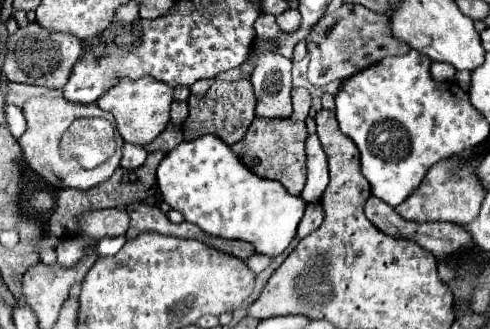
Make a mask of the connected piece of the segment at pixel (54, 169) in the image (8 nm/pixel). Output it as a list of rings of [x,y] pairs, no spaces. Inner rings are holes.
[[[42,95],[42,97],[30,97],[30,99],[24,103],[22,113],[24,113],[24,117],[26,117],[26,131],[24,131],[24,135],[18,139],[18,143],[20,143],[20,149],[22,149],[22,153],[24,153],[24,159],[26,159],[26,163],[34,169],[34,173],[38,173],[40,177],[44,177],[44,179],[46,179],[50,185],[54,185],[56,189],[66,189],[66,187],[80,189],[80,191],[92,189],[92,187],[100,185],[102,181],[110,179],[112,173],[118,169],[118,165],[120,165],[120,149],[122,149],[122,145],[124,145],[124,141],[122,141],[120,135],[116,135],[116,137],[118,137],[116,153],[114,153],[110,159],[106,159],[102,165],[98,165],[96,169],[82,169],[80,165],[72,165],[72,161],[62,159],[62,155],[60,155],[58,143],[60,143],[62,133],[64,133],[66,127],[68,127],[68,121],[74,121],[74,119],[80,119],[80,117],[104,117],[104,119],[108,119],[108,121],[114,121],[114,117],[112,117],[108,111],[100,109],[96,103],[84,105],[84,103],[72,103],[72,101],[64,99],[62,95],[60,95],[60,97],[44,97],[44,95]]]

